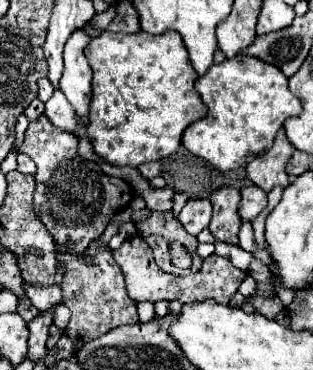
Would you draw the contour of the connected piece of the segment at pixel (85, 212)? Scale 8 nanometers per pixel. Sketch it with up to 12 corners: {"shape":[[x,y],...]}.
{"shape":[[41,114],[19,152],[37,164],[33,208],[83,254],[135,190],[81,158]]}

